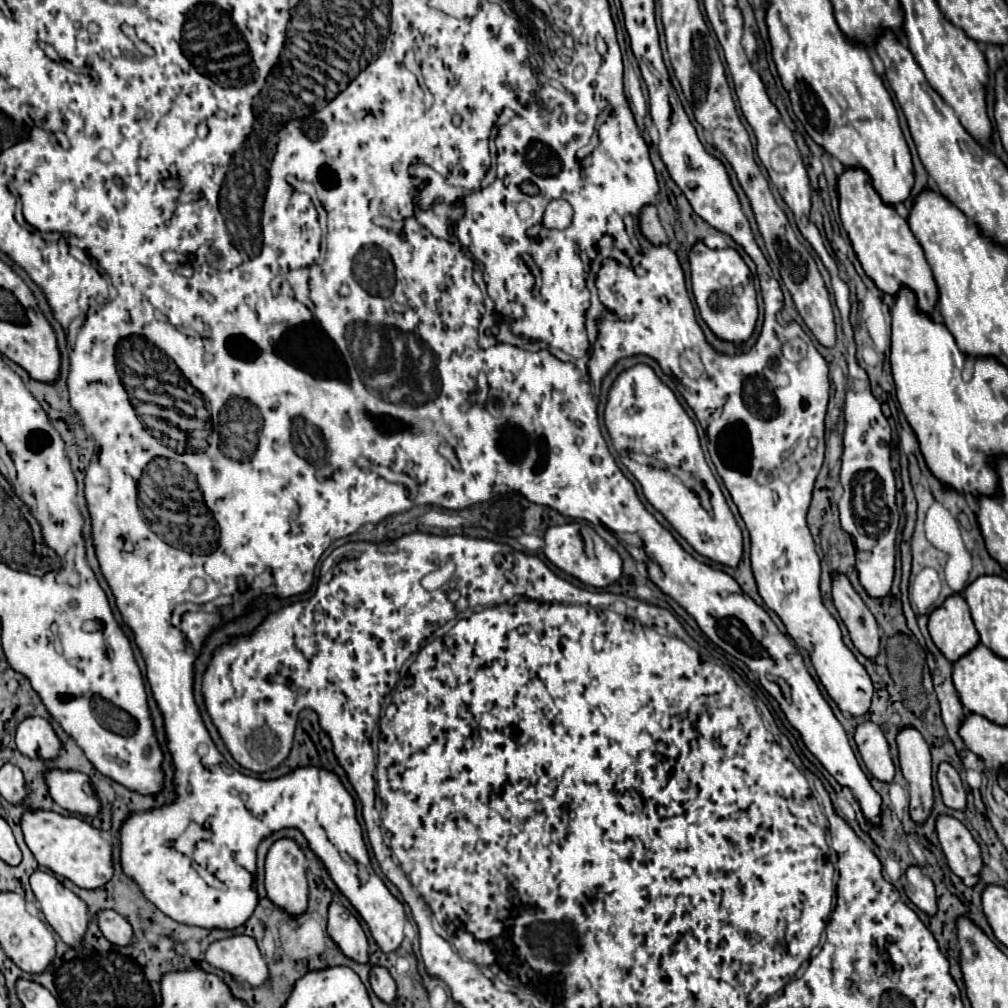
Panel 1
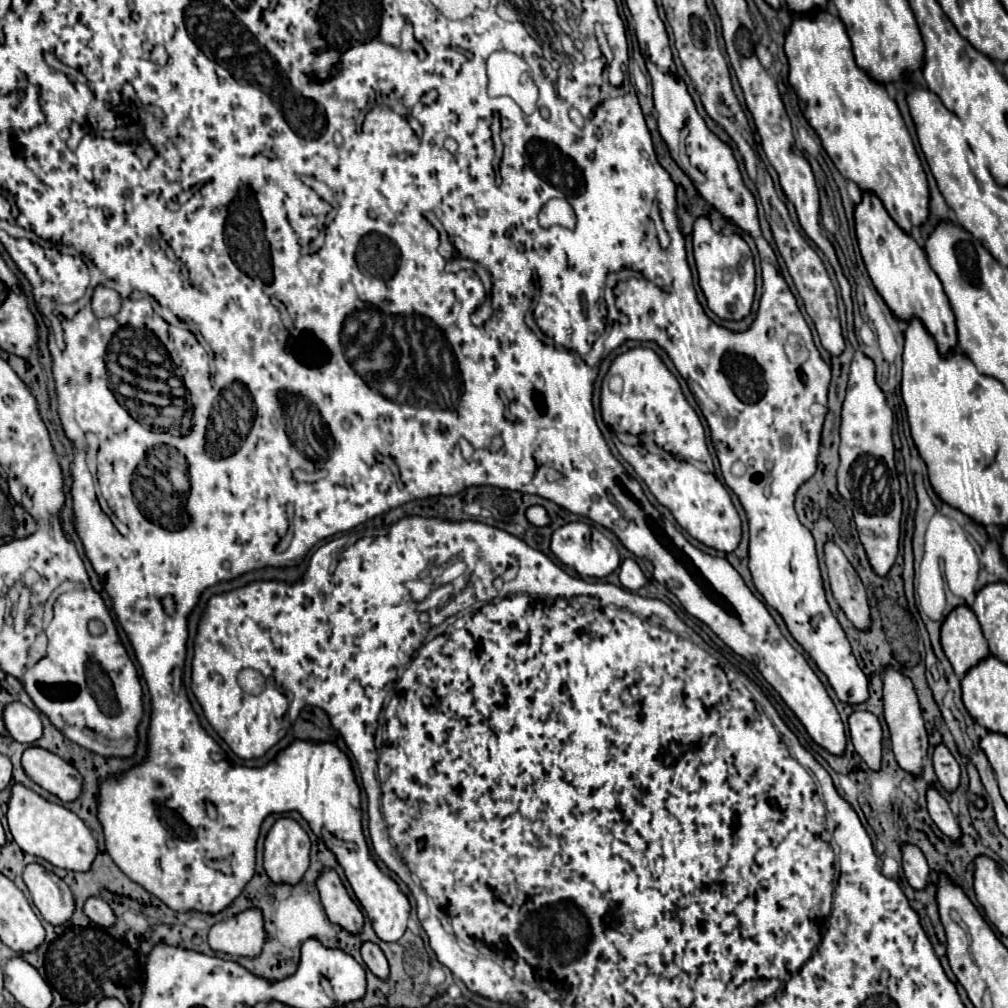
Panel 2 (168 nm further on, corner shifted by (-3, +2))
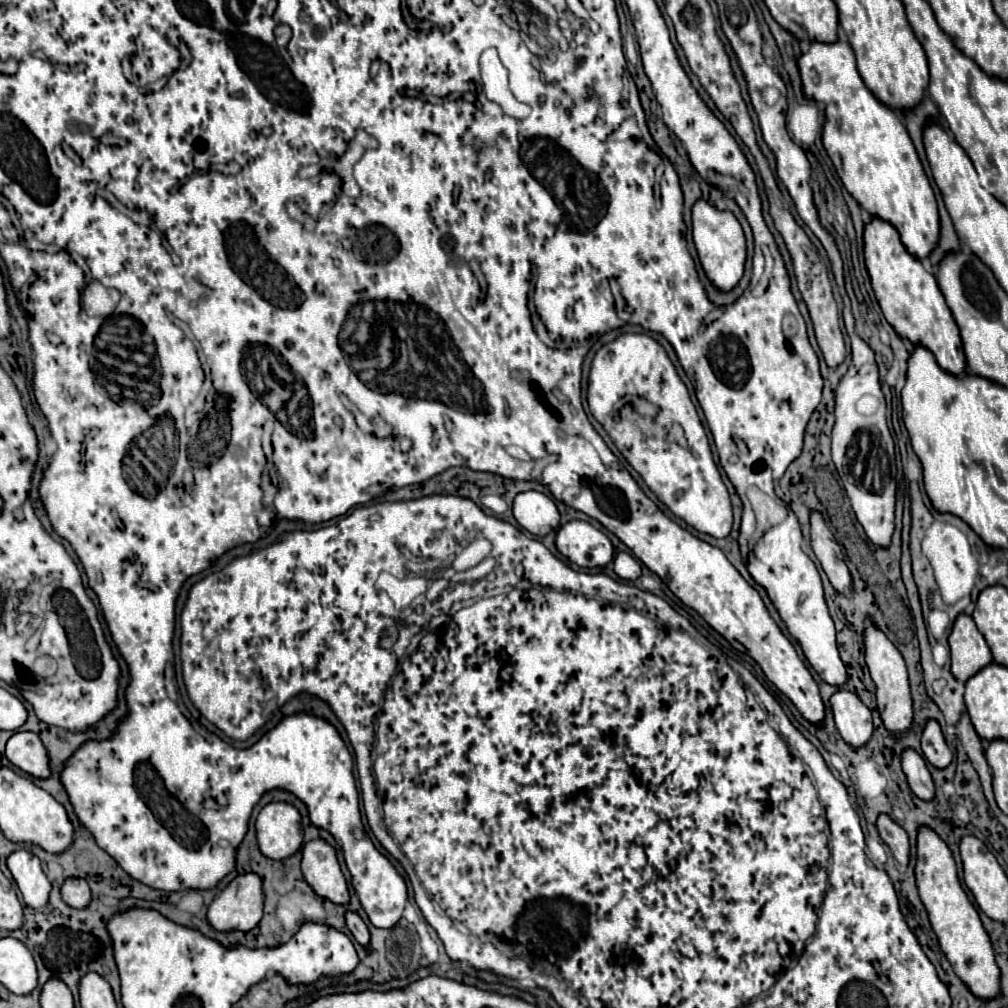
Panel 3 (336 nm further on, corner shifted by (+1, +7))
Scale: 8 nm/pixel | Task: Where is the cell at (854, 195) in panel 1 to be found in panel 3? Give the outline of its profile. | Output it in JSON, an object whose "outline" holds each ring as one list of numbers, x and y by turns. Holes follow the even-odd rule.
{"outline":[[871,217,871,221,865,223,863,241,865,241,863,249,865,265,871,277,871,287,891,327,895,327,895,331,907,337,913,345,927,347,945,371,955,375,963,373,965,355,961,349,959,329,943,299,943,293,939,291,937,279,929,271,925,271,925,267,917,257,913,257,905,249,897,229,891,223,879,217]]}

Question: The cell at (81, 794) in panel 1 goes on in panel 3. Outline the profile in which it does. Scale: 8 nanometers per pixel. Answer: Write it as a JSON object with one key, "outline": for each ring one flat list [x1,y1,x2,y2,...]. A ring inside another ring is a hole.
{"outline":[[19,731,7,741,5,757,17,765,21,771,29,773,31,777,37,779,47,779,51,775,49,767,49,755,47,749,43,747,41,739,35,733,29,731]]}

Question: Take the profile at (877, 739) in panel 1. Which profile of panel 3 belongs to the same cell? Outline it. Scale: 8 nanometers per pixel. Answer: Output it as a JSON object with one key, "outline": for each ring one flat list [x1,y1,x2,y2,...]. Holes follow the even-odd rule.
{"outline":[[837,691,831,697,831,709,837,731,841,733,847,745,859,749,871,739,873,735,871,711,861,703,861,699,855,693]]}

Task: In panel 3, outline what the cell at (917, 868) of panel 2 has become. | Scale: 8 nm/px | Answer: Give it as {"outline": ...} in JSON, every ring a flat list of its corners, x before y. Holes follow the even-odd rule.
{"outline":[[879,815,877,819,877,829,881,839,889,845,893,857,897,859,897,863,901,865,909,865,911,859,911,845,909,845,909,835,905,833,903,827,899,827,891,817,887,815]]}

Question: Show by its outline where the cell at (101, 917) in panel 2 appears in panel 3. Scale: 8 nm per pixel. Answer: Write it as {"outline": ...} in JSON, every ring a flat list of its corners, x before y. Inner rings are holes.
{"outline":[[67,879,61,887,63,901,75,909,87,907,91,903,91,889,85,879]]}

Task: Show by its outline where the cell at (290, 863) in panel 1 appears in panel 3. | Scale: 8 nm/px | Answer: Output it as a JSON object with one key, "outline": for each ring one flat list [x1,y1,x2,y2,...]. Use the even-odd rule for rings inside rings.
{"outline":[[269,803,257,817,257,841,265,857,281,861,303,845,301,815,291,803]]}

